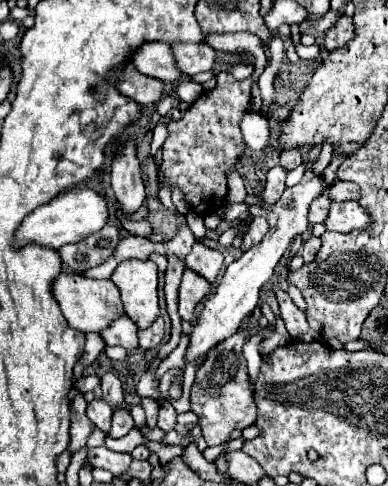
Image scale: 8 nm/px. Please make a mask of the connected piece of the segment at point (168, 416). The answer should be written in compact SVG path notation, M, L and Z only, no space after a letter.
M162 398L160 400L160 414L158 414L158 428L162 428L162 430L166 430L166 432L170 432L170 430L174 430L176 428L176 410L174 410L174 406L170 404L170 400L166 400L166 398Z

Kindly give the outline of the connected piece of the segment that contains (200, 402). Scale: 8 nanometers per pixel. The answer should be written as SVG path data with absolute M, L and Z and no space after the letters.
M238 330L234 336L216 344L208 354L206 362L196 372L190 402L192 402L192 412L198 414L200 418L198 424L202 428L208 446L224 444L234 430L248 428L256 422L256 404L252 398L246 360L242 356L242 344L246 336L248 336L246 330Z

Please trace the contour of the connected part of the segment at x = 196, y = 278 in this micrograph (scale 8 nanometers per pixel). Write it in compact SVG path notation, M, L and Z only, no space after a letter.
M184 270L182 276L182 284L178 288L178 312L180 318L186 322L194 320L194 310L196 306L202 302L202 298L206 298L210 294L210 284L196 272L192 270Z

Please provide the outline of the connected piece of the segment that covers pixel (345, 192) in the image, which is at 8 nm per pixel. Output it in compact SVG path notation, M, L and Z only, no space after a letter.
M340 182L332 184L332 190L328 190L328 196L332 196L334 202L344 202L344 200L358 200L360 198L360 188L352 182Z

